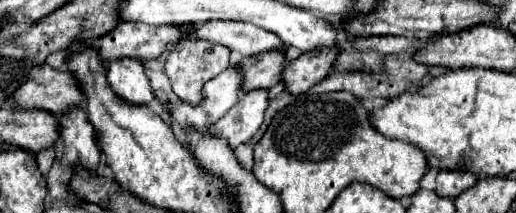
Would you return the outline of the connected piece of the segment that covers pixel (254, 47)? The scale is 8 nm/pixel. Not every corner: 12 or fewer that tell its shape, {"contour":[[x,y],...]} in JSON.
{"contour":[[248,22],[186,26],[190,36],[220,42],[242,56],[286,50],[272,32]]}

